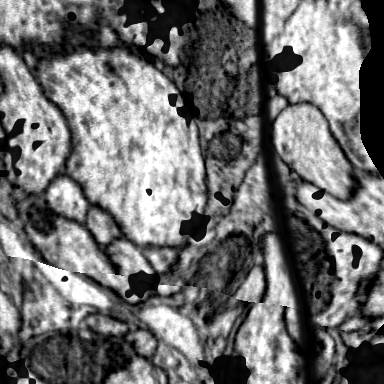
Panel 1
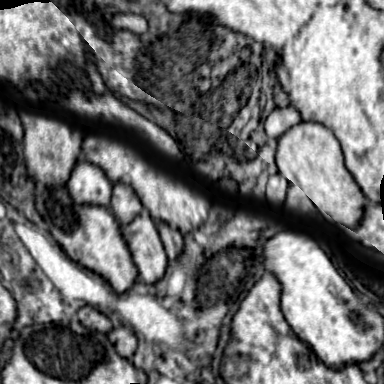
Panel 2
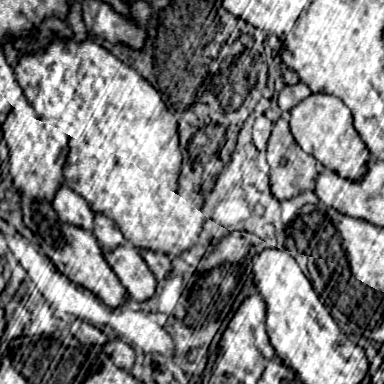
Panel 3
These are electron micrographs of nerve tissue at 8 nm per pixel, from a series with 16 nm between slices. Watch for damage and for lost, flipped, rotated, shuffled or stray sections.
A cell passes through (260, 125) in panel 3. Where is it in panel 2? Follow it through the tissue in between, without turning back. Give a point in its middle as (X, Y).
(277, 186)

